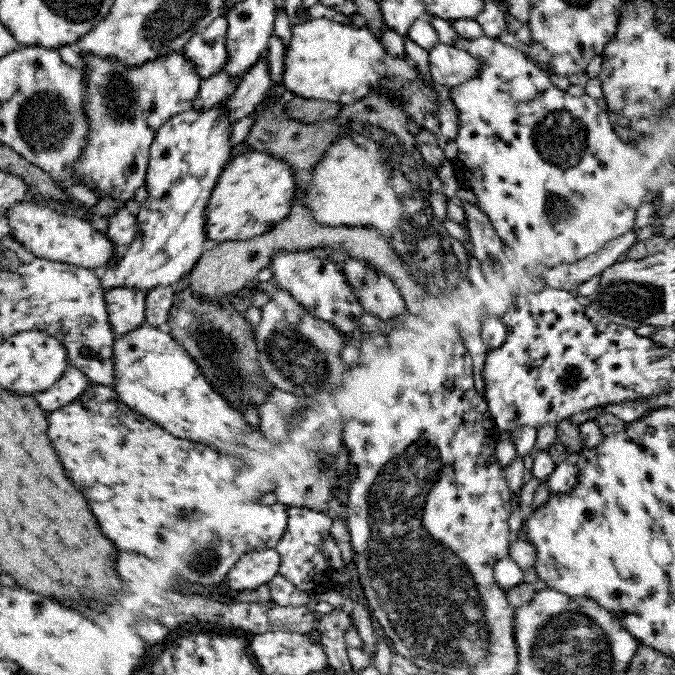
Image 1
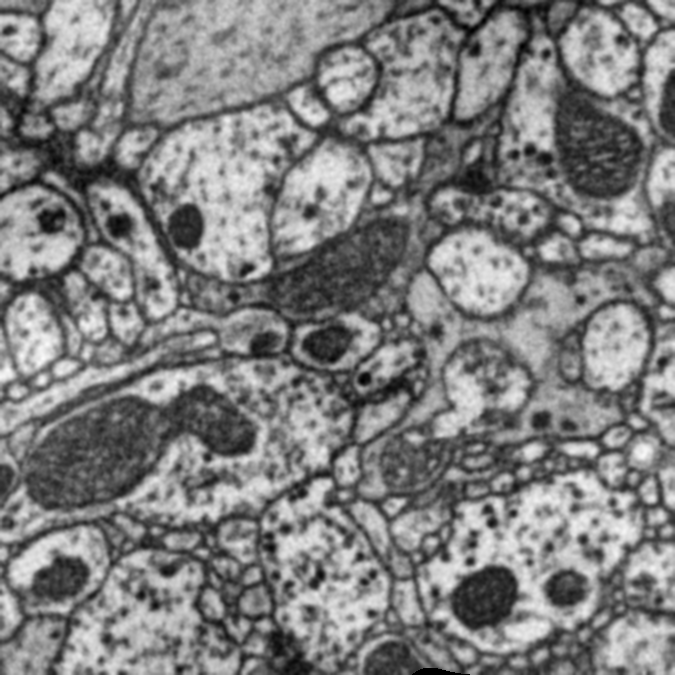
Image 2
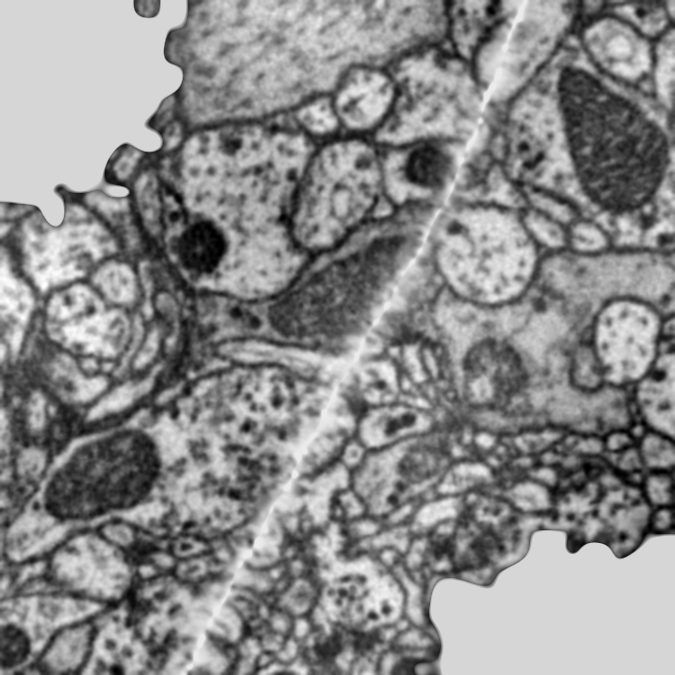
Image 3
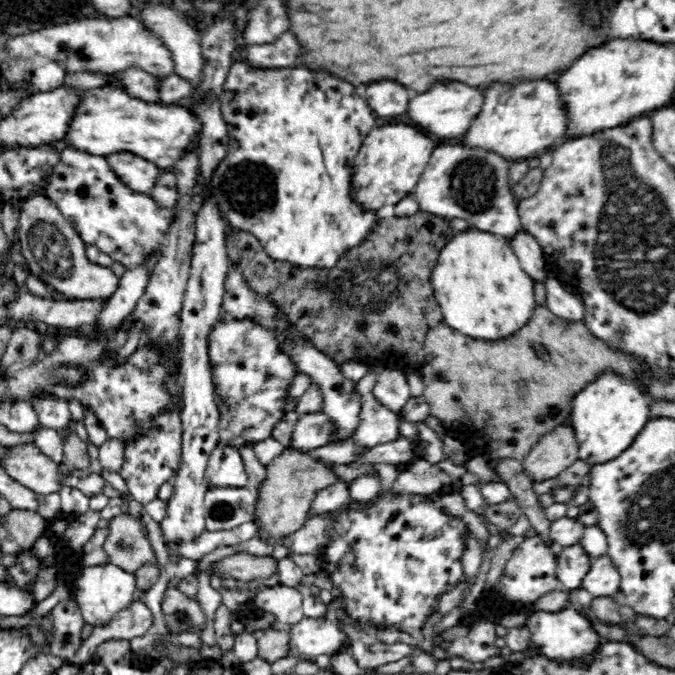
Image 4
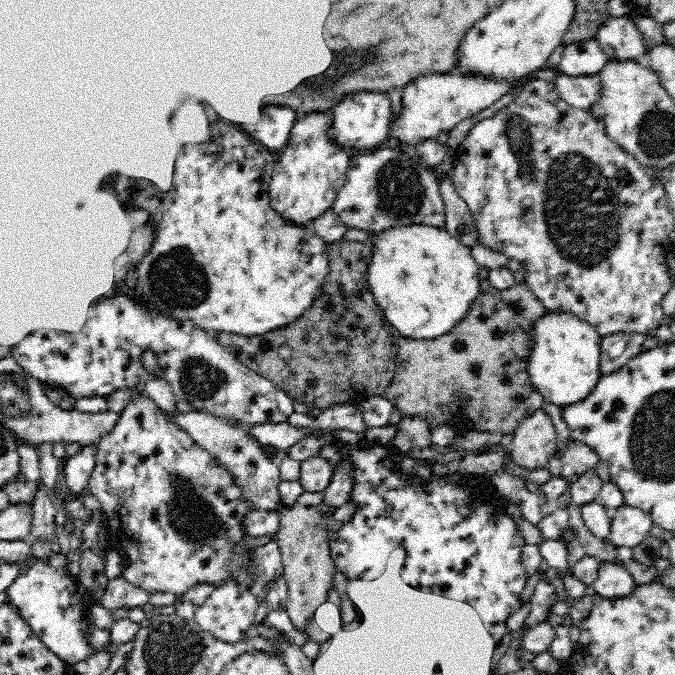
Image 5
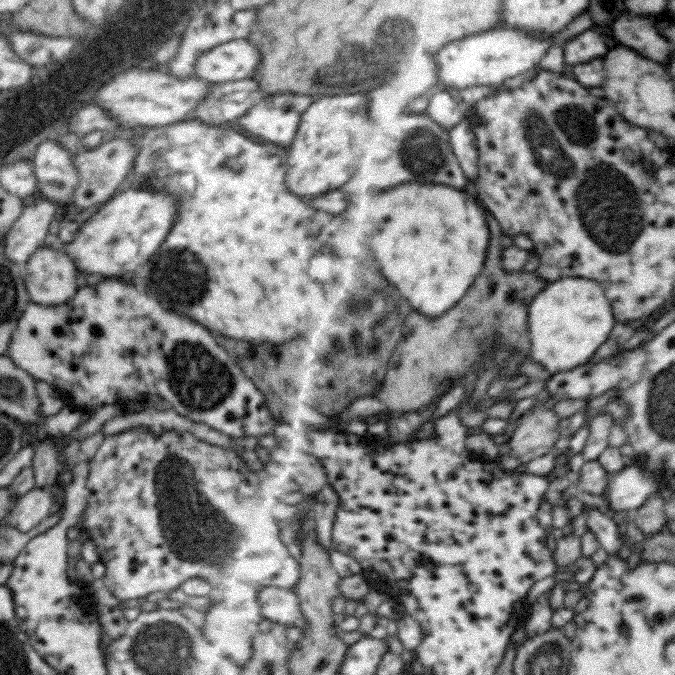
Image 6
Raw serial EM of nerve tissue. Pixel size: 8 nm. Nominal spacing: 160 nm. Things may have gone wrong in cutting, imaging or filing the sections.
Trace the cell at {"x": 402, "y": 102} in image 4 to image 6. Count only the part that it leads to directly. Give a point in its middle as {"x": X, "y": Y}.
{"x": 277, "y": 118}

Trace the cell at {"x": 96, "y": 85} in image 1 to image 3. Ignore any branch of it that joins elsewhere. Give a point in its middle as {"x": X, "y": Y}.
{"x": 566, "y": 133}

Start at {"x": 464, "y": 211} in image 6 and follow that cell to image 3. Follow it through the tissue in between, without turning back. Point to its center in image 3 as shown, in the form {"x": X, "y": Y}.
{"x": 487, "y": 255}

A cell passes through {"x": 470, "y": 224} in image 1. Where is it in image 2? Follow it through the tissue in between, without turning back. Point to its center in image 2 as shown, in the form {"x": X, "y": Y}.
{"x": 410, "y": 528}

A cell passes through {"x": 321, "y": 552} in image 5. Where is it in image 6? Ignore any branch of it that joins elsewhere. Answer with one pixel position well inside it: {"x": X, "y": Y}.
{"x": 317, "y": 658}

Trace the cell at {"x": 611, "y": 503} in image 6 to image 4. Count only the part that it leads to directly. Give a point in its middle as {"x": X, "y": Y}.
{"x": 603, "y": 580}

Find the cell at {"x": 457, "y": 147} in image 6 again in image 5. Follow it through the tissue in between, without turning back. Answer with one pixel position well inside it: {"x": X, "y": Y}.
{"x": 459, "y": 224}

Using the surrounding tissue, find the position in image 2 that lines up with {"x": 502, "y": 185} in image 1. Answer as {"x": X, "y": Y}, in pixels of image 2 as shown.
{"x": 508, "y": 525}

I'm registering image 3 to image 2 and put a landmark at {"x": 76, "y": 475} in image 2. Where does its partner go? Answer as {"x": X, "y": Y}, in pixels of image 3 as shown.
{"x": 88, "y": 495}

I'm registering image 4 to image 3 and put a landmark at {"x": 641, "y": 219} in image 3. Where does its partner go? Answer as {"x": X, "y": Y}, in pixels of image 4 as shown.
{"x": 646, "y": 316}

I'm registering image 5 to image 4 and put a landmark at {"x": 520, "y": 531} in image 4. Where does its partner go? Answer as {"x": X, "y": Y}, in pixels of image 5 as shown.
{"x": 543, "y": 512}

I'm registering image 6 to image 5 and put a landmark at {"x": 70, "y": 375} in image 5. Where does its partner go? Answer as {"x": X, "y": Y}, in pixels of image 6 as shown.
{"x": 75, "y": 373}

